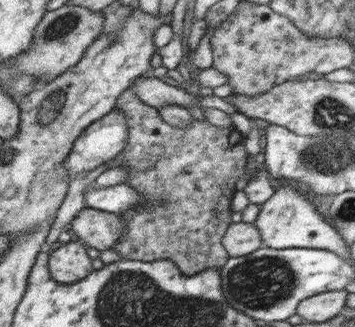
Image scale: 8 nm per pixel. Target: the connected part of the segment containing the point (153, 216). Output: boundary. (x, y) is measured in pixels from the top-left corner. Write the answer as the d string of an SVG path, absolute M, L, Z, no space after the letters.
M133 90L126 91L120 96L116 107L124 111L129 131L129 141L117 157L107 162L106 169L130 168L130 174L126 176L124 184L132 189L138 189L140 195L146 195L148 201L160 203L160 206L148 208L130 208L124 215L119 215L126 221L128 231L118 240L116 251L124 260L136 261L174 261L187 276L200 275L206 269L221 269L230 258L226 248L222 245L222 238L228 226L232 224L230 219L230 202L238 179L246 176L246 181L256 177L256 169L246 172L249 155L243 143L244 137L230 126L218 127L208 121L192 119L188 125L180 128L167 124L161 117L159 109L146 105L137 97Z

